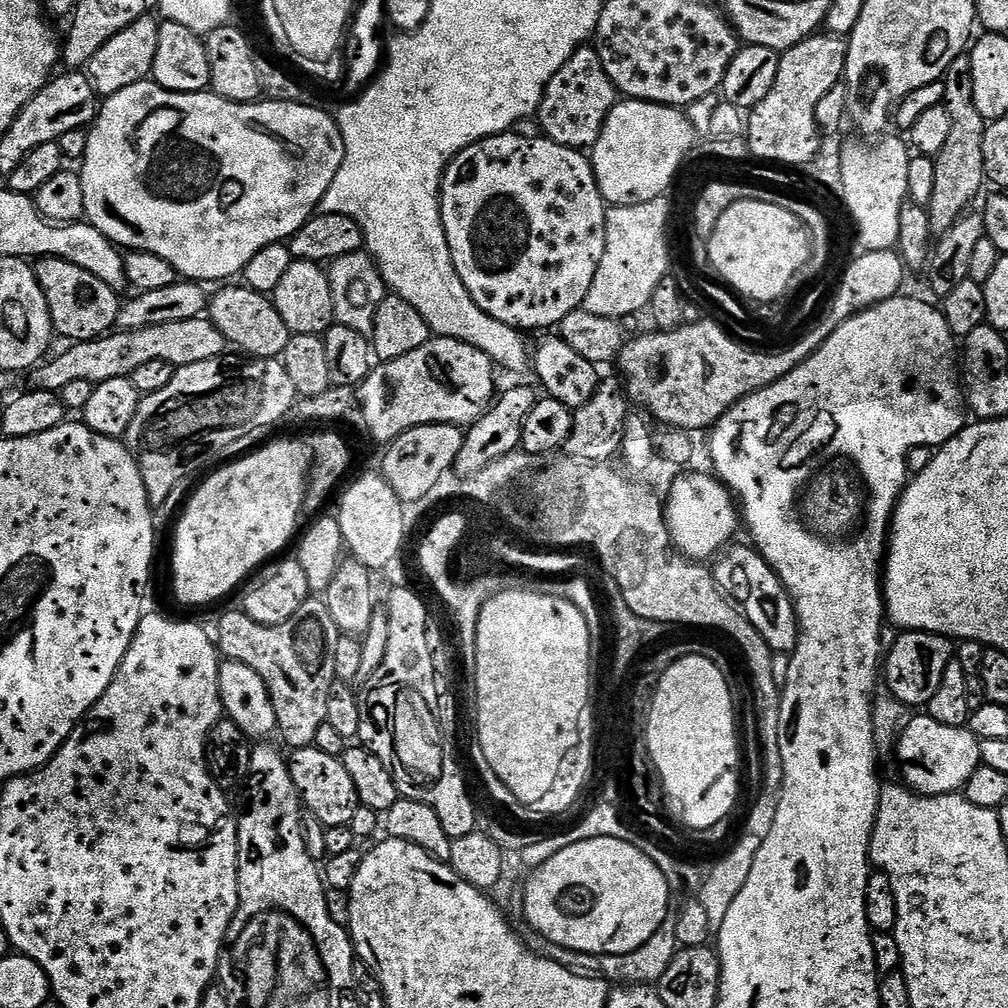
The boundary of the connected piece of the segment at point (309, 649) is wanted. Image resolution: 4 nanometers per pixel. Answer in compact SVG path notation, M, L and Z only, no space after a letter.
M310 598L298 614L294 614L294 618L278 626L259 624L242 610L236 610L221 618L216 632L214 628L221 657L242 662L250 666L250 670L258 670L260 677L268 684L279 735L284 735L292 750L313 747L318 730L328 722L330 694L338 684L335 655L341 635L324 598Z

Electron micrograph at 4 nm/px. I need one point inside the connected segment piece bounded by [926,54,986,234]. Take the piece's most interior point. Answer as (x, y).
(960, 176)

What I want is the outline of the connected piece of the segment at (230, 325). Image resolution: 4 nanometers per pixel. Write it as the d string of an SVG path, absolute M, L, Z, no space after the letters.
M244 284L225 285L224 289L213 293L208 307L208 318L222 331L225 341L240 346L245 353L257 359L281 357L292 335L282 316L271 299L265 294L254 291Z

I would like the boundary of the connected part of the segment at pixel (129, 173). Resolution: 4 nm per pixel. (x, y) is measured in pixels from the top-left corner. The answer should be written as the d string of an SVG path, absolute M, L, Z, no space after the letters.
M151 78L140 80L134 86L126 86L126 90L118 90L118 94L107 97L99 105L96 119L88 128L86 154L78 168L87 223L102 230L102 234L106 234L106 238L110 238L113 244L121 249L149 252L158 254L158 258L166 258L166 262L170 262L170 266L174 266L176 273L185 281L222 280L220 282L224 282L228 280L227 276L239 277L250 262L250 258L258 254L258 250L271 244L283 244L295 236L299 229L312 219L320 207L326 190L330 190L330 182L334 182L344 161L344 143L339 124L324 111L323 107L311 108L294 102L267 98L255 104L235 104L211 90L171 92L158 86Z

